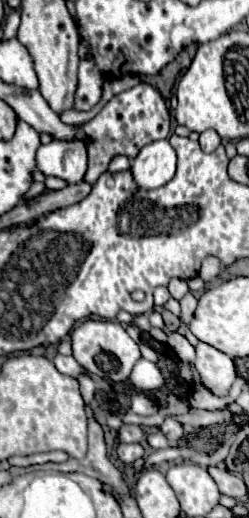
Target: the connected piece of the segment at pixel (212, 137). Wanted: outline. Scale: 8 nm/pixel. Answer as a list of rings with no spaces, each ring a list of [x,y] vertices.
[[[204,130],[204,132],[200,134],[198,142],[200,142],[200,148],[202,148],[204,152],[214,152],[214,148],[220,146],[220,136],[218,136],[214,130]]]

